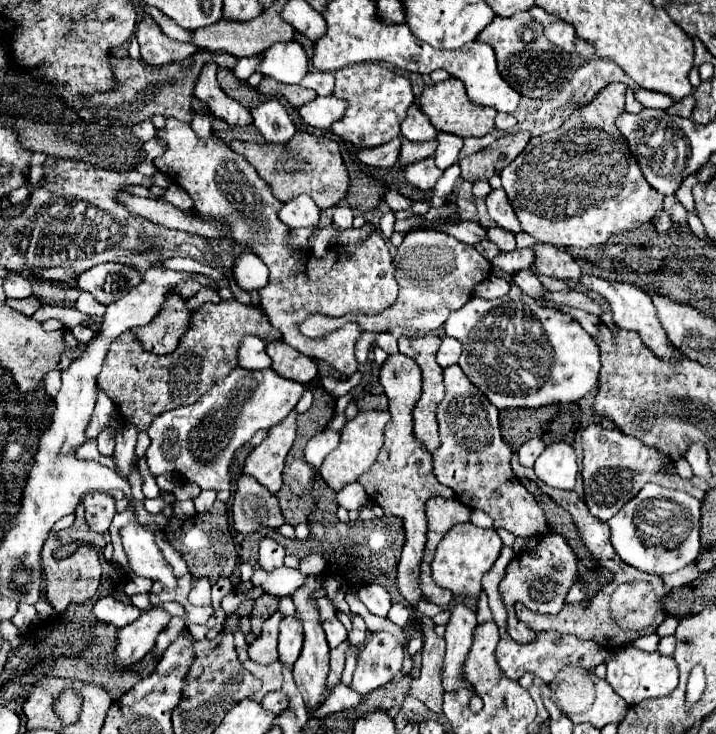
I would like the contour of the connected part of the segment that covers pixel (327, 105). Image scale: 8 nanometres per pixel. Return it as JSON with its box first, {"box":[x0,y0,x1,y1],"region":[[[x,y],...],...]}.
{"box":[299,95,347,129],"region":[[[331,95],[331,97],[317,97],[315,101],[309,101],[307,105],[299,107],[299,113],[307,125],[329,129],[329,125],[333,125],[343,117],[345,109],[347,109],[347,101]]]}

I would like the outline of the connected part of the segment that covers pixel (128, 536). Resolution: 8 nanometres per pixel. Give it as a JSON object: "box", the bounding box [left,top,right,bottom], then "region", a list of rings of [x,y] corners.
{"box":[121,525,177,591],"region":[[[127,525],[121,529],[121,539],[125,555],[129,559],[131,575],[159,581],[167,591],[173,591],[177,587],[173,567],[165,561],[161,549],[155,545],[151,531],[145,531],[141,525]]]}

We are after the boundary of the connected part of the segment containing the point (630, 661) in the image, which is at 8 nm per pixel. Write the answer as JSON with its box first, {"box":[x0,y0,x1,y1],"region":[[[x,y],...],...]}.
{"box":[607,647,677,699],"region":[[[621,647],[607,655],[607,681],[615,687],[623,699],[649,699],[649,697],[663,697],[677,687],[677,665],[673,657],[663,657],[659,653],[647,653],[635,647]]]}

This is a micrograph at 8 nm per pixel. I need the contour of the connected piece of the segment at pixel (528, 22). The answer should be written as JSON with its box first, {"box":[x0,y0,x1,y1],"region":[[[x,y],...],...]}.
{"box":[477,11,571,97],"region":[[[529,11],[513,15],[509,19],[495,17],[477,37],[481,43],[493,45],[497,53],[497,65],[503,79],[525,97],[545,97],[553,89],[559,89],[571,75],[571,55],[545,39],[541,23],[537,23]]]}

